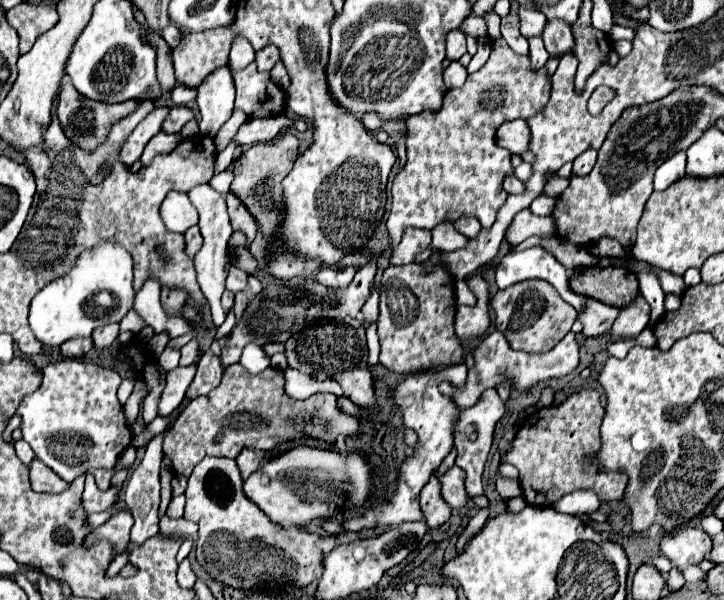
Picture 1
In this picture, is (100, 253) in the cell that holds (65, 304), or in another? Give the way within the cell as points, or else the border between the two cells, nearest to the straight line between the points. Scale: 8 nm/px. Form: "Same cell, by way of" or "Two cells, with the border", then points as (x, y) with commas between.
Same cell, by way of (86, 279)

